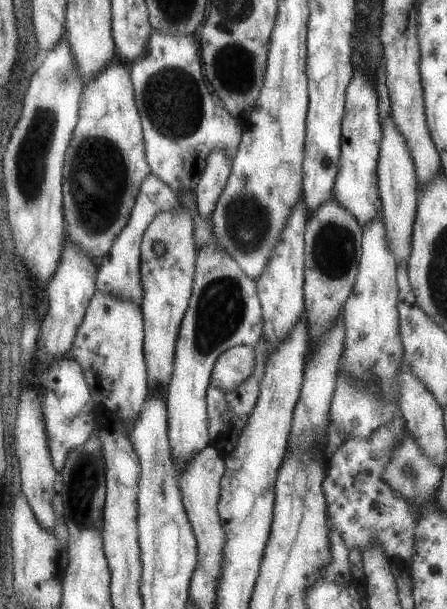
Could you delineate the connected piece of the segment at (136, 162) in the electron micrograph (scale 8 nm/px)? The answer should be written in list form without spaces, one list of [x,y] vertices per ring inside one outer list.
[[[115,54],[107,63],[107,66],[103,67],[93,79],[90,79],[88,83],[81,89],[80,97],[78,100],[77,122],[72,130],[71,138],[69,139],[68,147],[64,154],[64,161],[62,166],[62,207],[64,216],[64,226],[68,234],[68,238],[76,243],[83,253],[86,253],[91,259],[99,260],[109,247],[113,244],[113,239],[117,236],[117,233],[122,229],[122,226],[129,218],[131,207],[134,203],[135,195],[137,194],[141,181],[150,174],[150,168],[144,157],[144,144],[142,139],[142,128],[140,125],[139,113],[136,109],[134,101],[133,87],[130,81],[130,72],[127,68],[127,63],[123,63]]]

